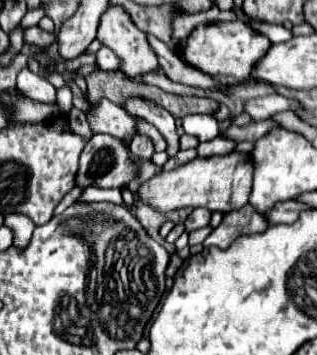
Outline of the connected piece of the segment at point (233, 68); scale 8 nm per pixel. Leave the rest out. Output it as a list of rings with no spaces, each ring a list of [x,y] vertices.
[[[235,20],[235,22],[215,22],[215,24],[199,24],[187,40],[181,44],[181,54],[185,62],[203,70],[213,78],[233,78],[237,82],[247,82],[257,62],[265,56],[271,48],[271,42],[261,32],[253,30],[249,24]]]

